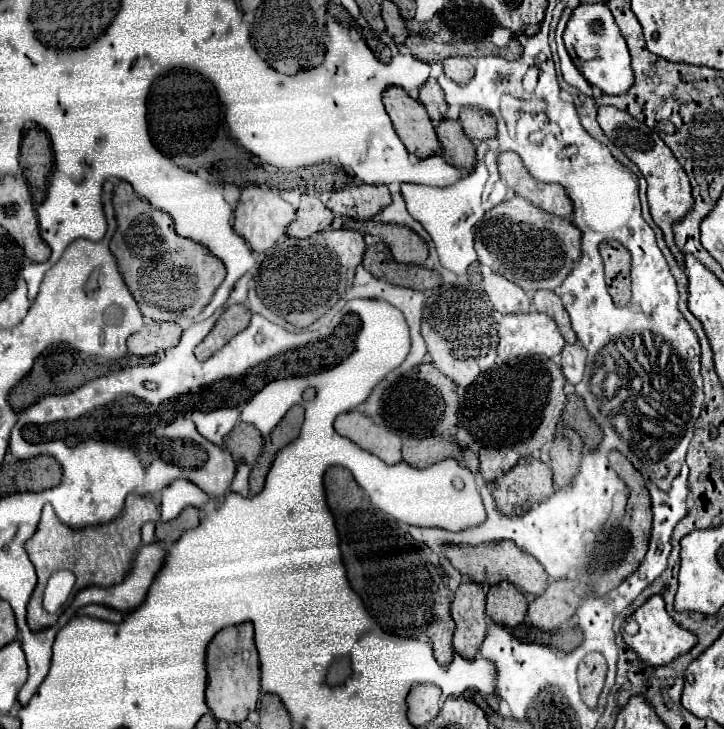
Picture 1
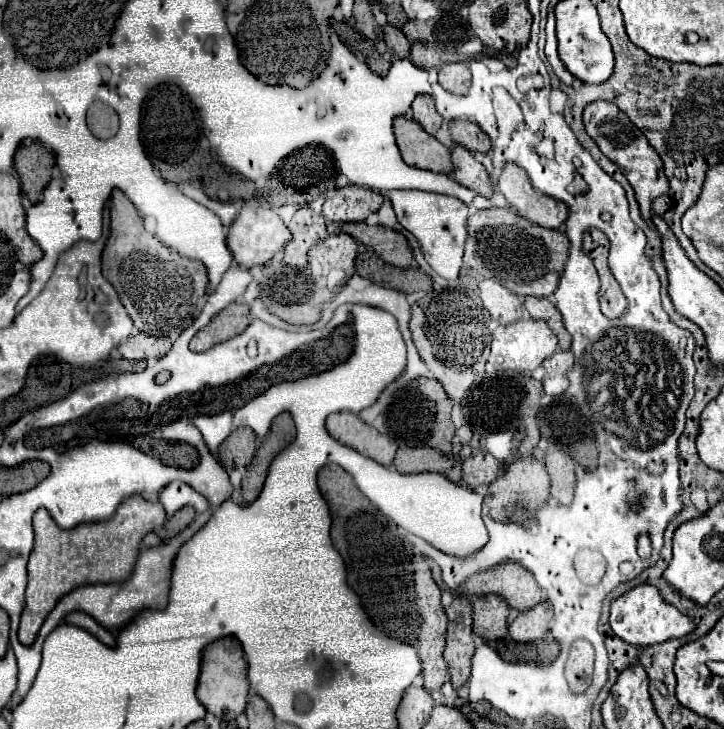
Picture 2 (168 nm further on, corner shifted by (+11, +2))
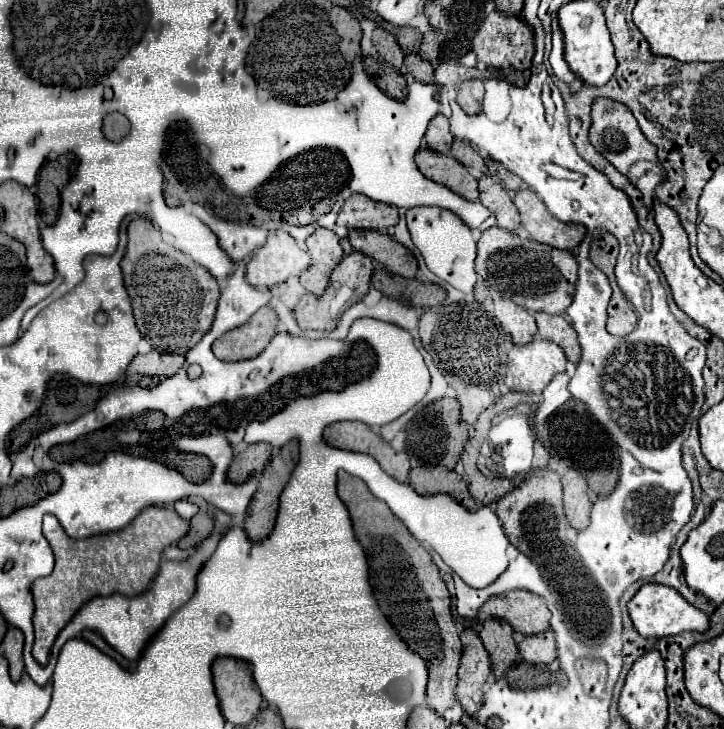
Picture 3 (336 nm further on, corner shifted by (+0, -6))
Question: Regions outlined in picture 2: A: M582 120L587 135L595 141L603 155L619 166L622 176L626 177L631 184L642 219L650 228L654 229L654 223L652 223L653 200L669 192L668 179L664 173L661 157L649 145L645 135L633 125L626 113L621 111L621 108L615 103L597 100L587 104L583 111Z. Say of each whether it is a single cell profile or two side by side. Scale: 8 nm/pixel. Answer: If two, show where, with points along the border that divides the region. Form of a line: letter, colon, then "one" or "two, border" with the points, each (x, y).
A: one

